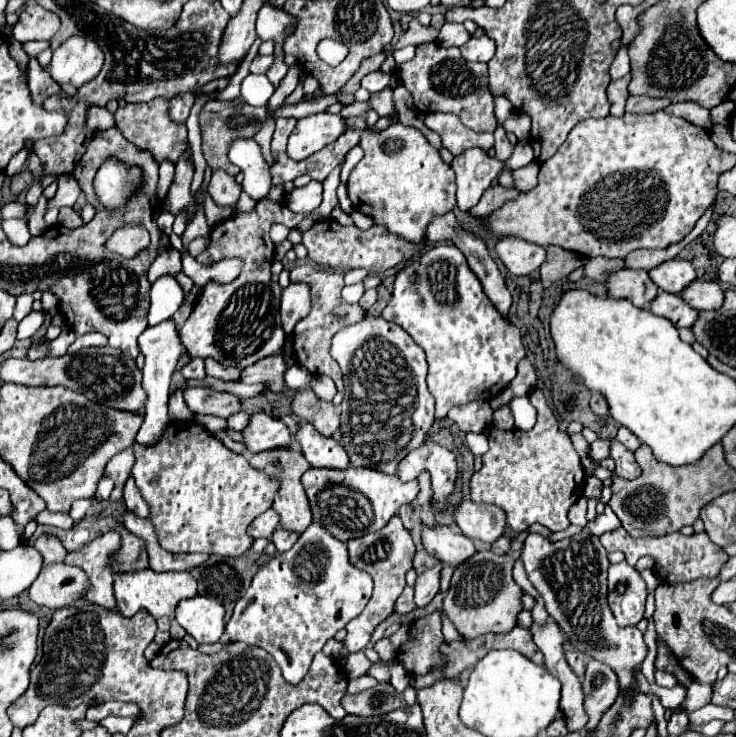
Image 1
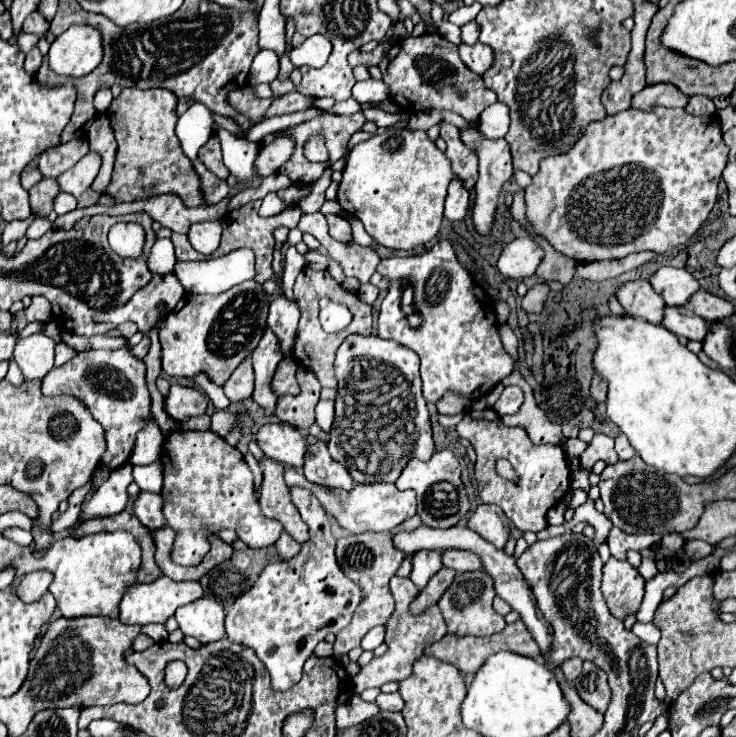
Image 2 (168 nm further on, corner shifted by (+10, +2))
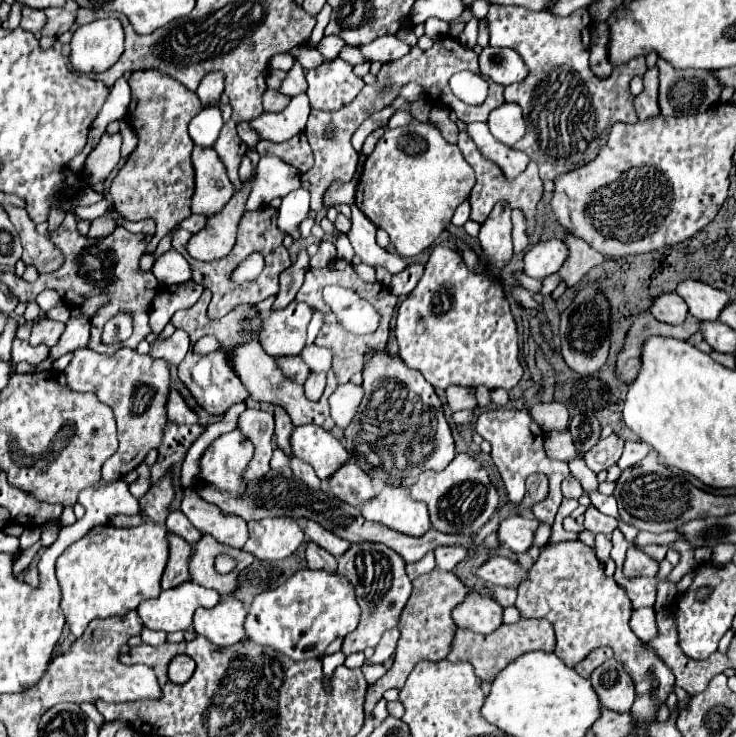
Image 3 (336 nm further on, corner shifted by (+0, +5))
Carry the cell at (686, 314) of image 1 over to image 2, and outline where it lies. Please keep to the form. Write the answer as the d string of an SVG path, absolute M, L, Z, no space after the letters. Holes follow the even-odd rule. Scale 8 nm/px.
M664 306L662 326L674 332L676 336L684 336L688 340L698 340L698 342L706 334L706 320L696 316L690 306L682 306L682 308Z

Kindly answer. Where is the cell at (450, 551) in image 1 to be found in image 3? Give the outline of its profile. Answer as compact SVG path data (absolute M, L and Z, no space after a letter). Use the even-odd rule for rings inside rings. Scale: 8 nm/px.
M490 557L480 569L478 577L488 585L518 587L528 577L528 567L520 561L510 561L508 557Z

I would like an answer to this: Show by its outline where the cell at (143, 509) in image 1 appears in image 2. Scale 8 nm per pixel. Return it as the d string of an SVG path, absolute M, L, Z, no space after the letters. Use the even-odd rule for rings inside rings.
M138 492L134 500L134 516L146 526L146 528L160 528L164 526L164 516L162 516L162 498L160 494L152 492Z

